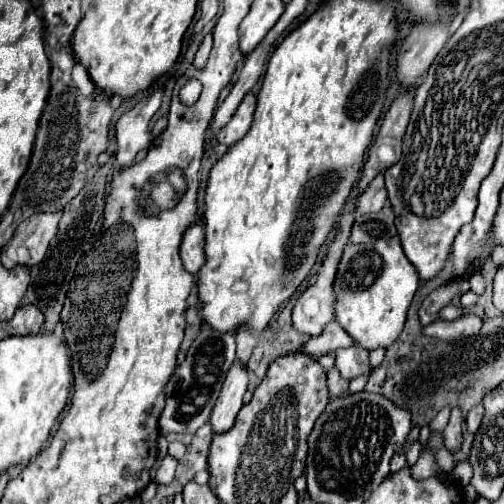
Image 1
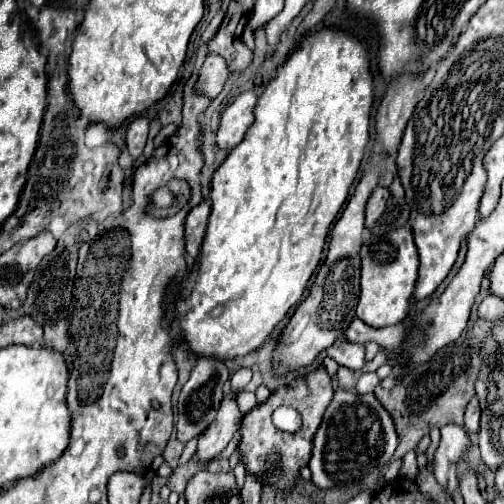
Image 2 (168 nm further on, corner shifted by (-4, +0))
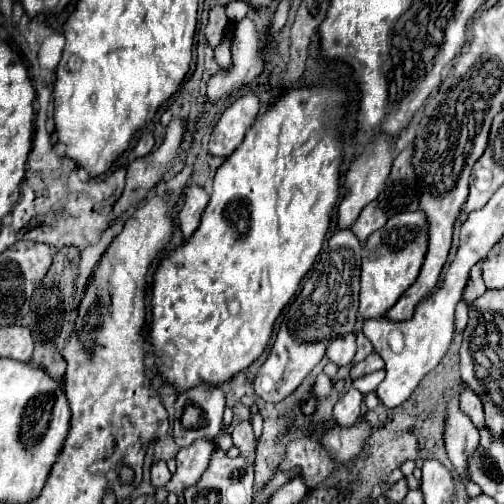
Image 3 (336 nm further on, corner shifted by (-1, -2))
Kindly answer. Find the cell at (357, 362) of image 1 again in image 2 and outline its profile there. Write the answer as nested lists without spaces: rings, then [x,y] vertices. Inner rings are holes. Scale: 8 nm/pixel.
[[[338,342],[326,350],[330,358],[334,358],[340,366],[360,370],[366,364],[364,358],[364,346],[360,344],[350,344],[350,342]]]

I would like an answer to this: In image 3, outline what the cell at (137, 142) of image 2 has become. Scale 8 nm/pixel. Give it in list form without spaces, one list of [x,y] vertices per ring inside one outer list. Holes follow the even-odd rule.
[[[143,134],[133,152],[135,152],[135,156],[145,156],[153,150],[153,146],[155,146],[155,136],[153,134]]]

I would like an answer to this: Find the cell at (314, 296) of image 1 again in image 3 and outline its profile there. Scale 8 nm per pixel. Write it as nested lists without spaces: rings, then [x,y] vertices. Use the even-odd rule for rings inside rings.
[[[351,230],[335,232],[327,250],[329,256],[319,256],[317,268],[305,278],[301,292],[285,312],[279,324],[279,332],[269,350],[265,364],[259,368],[253,388],[265,402],[281,402],[287,398],[305,376],[321,362],[327,346],[337,338],[355,330],[359,308],[359,268],[361,268],[361,244]]]

